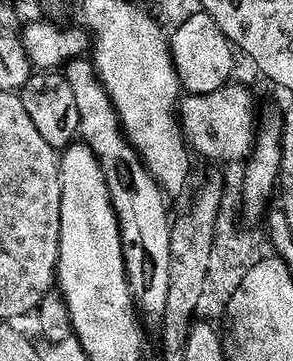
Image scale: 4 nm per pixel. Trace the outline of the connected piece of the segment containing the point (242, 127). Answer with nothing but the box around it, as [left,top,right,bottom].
[179,82,259,164]

